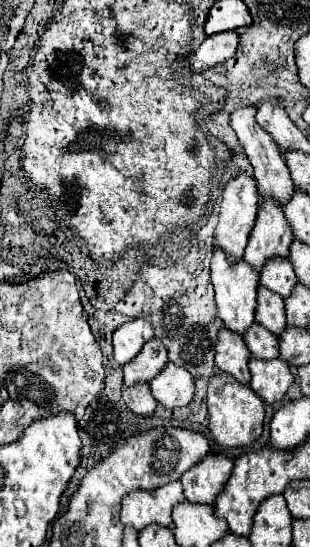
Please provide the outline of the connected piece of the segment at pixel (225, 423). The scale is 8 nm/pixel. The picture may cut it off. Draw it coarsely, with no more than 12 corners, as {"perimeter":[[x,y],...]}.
{"perimeter":[[231,374],[207,386],[209,430],[225,448],[263,432],[265,402]]}

